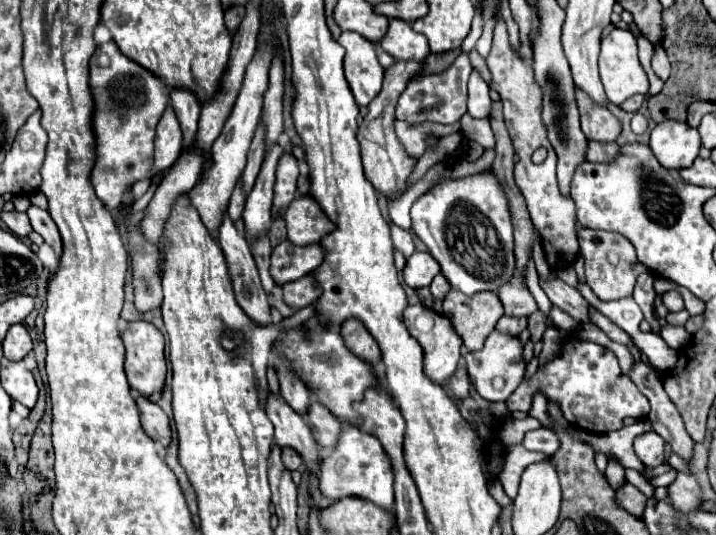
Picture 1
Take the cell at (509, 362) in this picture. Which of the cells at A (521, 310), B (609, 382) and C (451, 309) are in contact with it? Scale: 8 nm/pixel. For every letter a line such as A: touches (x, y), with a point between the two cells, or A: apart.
A: apart
B: touches (514, 390)
C: touches (483, 344)

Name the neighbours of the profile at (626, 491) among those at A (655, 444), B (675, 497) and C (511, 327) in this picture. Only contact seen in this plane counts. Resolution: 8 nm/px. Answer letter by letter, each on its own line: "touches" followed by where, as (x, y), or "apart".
A: apart
B: apart
C: apart

